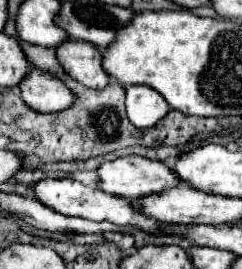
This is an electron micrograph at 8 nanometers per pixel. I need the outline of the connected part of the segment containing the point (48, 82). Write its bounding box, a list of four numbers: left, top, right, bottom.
[19,67,73,113]

